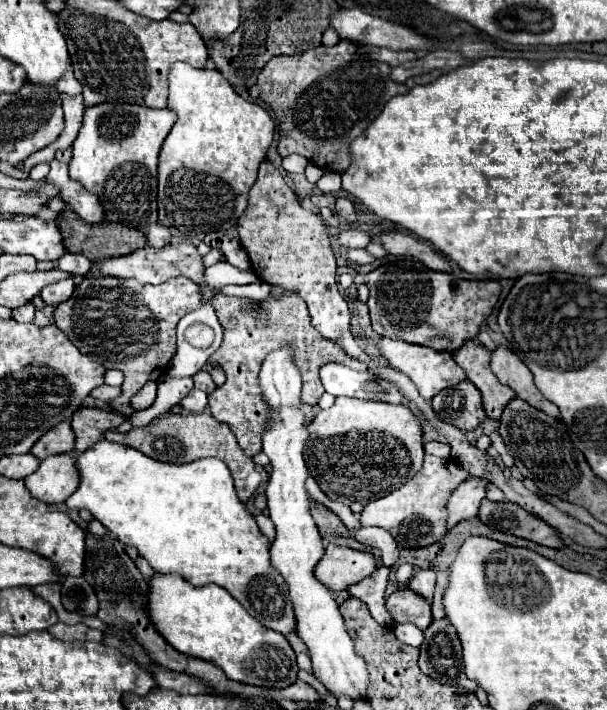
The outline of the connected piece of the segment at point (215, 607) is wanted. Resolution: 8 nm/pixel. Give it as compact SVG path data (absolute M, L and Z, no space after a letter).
M156 573L150 579L150 613L154 613L158 631L166 635L166 641L172 647L214 663L232 681L274 689L288 687L296 681L296 655L284 635L262 627L218 585L190 587L190 583L178 575Z

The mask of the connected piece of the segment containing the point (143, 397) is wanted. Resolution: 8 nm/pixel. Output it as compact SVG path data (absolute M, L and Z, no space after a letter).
M150 381L150 383L146 383L132 399L130 399L130 403L132 403L132 407L134 407L134 411L140 411L140 409L148 409L152 403L156 401L156 381Z

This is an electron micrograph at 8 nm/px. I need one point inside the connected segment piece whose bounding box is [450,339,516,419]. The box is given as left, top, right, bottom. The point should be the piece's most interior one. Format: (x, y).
(475, 360)

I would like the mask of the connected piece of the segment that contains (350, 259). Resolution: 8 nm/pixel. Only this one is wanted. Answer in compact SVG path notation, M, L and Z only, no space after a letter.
M348 249L346 251L346 263L350 263L350 265L366 265L366 263L372 263L374 261L374 257L368 253L368 251L364 251L364 249Z

